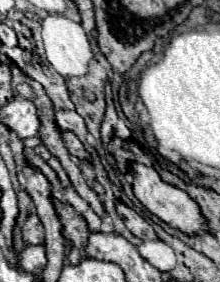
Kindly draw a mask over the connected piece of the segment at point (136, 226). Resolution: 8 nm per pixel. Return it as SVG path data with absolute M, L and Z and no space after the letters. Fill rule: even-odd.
M119 203L117 205L117 213L121 215L121 219L125 221L125 227L135 235L135 237L139 237L139 239L143 239L143 241L157 241L159 237L157 237L157 233L155 233L155 229L151 227L151 223L149 221L145 221L139 213L135 213L133 209L129 209L125 203Z

